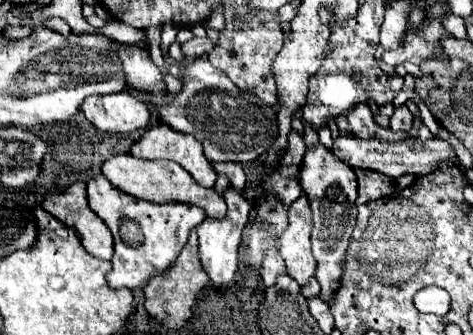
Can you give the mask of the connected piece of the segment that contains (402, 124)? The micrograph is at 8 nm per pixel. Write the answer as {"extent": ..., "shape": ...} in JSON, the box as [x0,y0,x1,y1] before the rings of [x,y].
{"extent":[389,104,413,132],"shape":[[[407,104],[395,108],[395,112],[393,112],[391,120],[389,120],[389,128],[391,128],[393,132],[401,132],[401,130],[403,130],[403,132],[409,132],[411,126],[413,126],[413,114],[409,112]]]}

